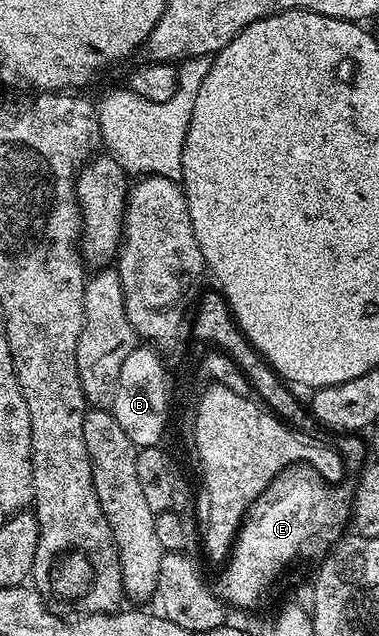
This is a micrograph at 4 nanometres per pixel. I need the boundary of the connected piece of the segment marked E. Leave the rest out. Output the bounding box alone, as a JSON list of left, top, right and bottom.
[212,462,356,607]

